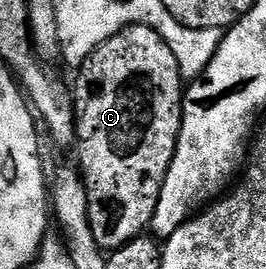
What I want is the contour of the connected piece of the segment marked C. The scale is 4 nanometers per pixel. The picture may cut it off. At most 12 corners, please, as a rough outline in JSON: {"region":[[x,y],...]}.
{"region":[[152,27],[72,81],[92,235],[124,247],[176,155],[184,82]]}

